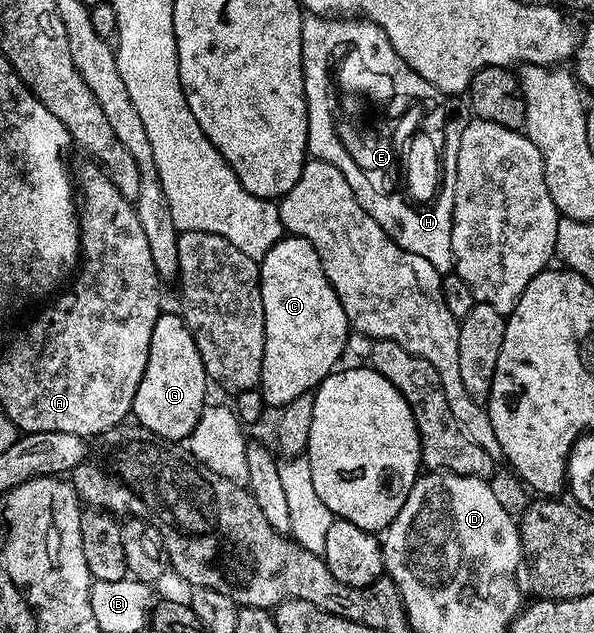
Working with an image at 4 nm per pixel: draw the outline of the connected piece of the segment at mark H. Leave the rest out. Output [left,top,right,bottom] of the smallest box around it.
[302,18,468,274]

